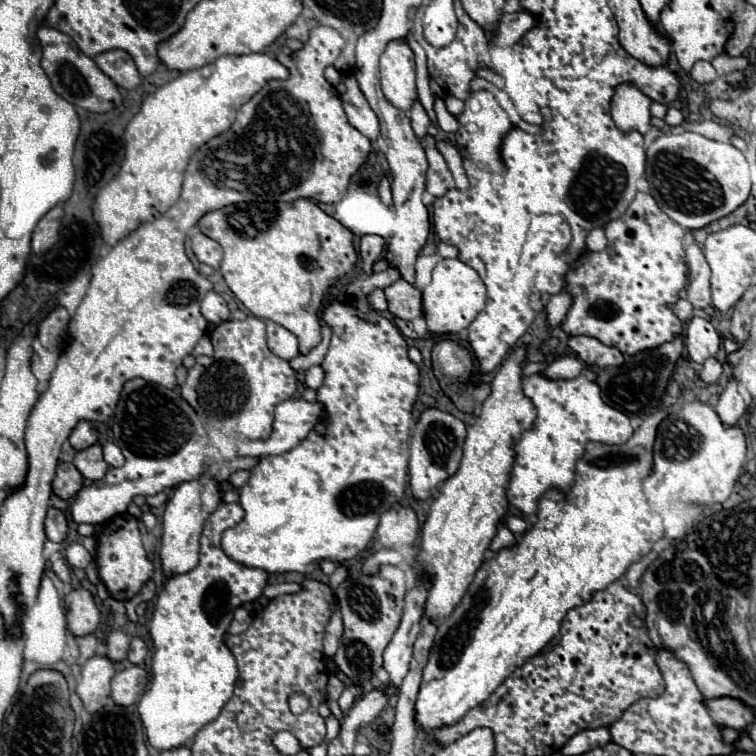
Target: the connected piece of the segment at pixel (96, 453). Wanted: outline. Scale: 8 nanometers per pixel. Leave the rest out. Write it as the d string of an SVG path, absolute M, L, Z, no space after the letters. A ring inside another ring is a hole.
M90 445L88 449L82 449L76 453L74 457L74 465L78 467L78 471L88 479L88 481L98 481L102 479L102 475L108 469L108 463L102 457L102 445Z

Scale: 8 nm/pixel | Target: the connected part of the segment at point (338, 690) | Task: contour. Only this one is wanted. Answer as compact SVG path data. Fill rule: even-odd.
M330 675L326 691L328 699L337 701L338 697L342 695L342 691L344 691L344 683L342 683L342 679L336 677L336 675Z

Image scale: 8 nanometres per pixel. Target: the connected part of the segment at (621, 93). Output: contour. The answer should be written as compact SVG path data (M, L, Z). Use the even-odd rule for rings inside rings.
M624 83L616 87L612 97L612 119L620 131L638 131L642 135L650 129L652 101L636 87Z

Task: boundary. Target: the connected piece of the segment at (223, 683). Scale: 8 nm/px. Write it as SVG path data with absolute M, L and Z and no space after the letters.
M222 503L204 525L198 565L188 573L170 575L156 599L150 623L156 647L152 655L152 681L138 703L138 711L150 745L160 751L190 743L206 723L218 717L234 693L238 667L224 643L224 635L236 607L256 601L264 591L262 585L266 587L270 579L268 571L236 563L220 547L222 533L238 525L242 517L244 509L240 503Z

